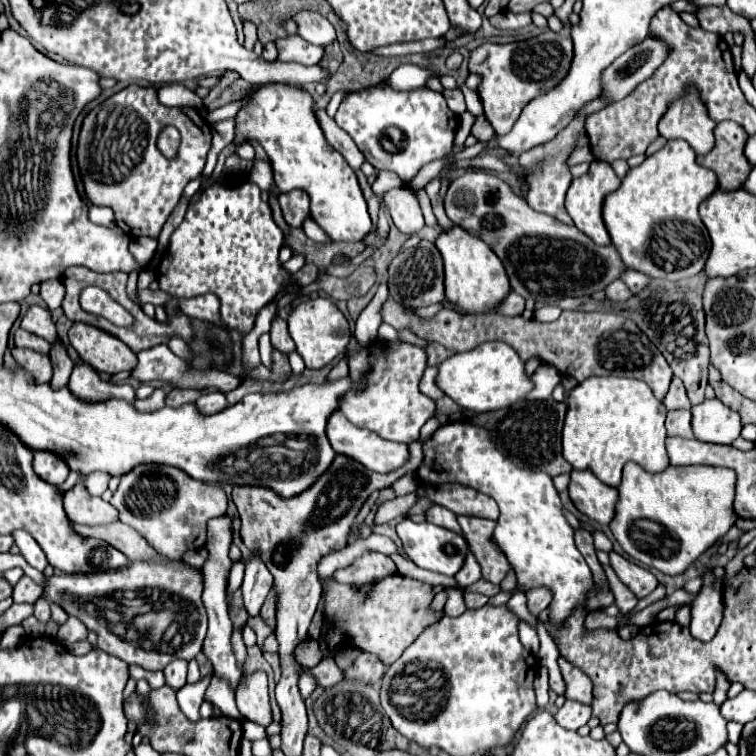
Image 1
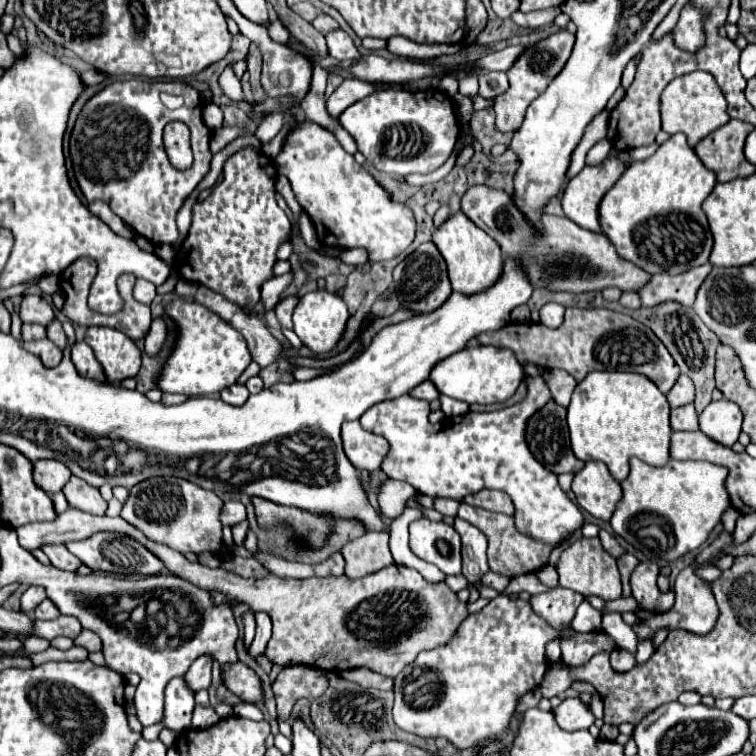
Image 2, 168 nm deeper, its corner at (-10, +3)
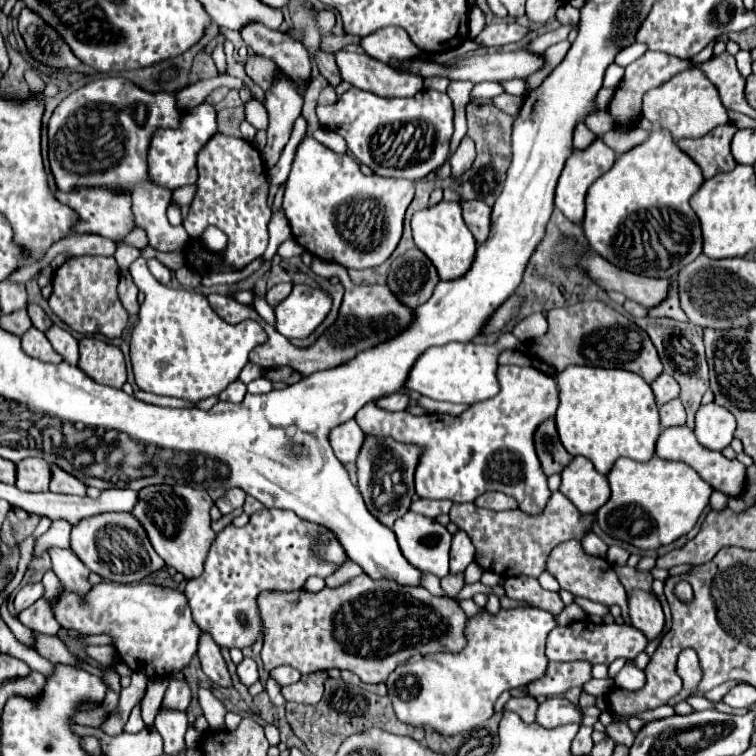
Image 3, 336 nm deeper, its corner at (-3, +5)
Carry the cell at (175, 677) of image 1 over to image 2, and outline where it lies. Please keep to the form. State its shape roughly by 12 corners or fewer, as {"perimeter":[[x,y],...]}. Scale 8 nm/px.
{"perimeter":[[177,676],[165,688],[165,718],[144,728],[155,740],[163,728],[191,728],[193,692]]}

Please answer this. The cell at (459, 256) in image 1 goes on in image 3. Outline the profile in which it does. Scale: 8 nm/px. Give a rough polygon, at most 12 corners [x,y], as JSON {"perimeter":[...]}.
{"perimeter":[[460,202],[412,216],[416,246],[440,280],[464,276],[476,240]]}

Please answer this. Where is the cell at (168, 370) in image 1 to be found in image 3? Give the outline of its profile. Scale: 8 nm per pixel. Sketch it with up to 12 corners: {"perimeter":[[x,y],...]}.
{"perimeter":[[266,376],[248,384],[250,394],[266,394],[274,390]]}

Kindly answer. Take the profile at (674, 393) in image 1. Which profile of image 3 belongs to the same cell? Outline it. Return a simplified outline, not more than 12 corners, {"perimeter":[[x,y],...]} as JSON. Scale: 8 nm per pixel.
{"perimeter":[[666,372],[650,384],[658,406],[678,398],[680,386]]}

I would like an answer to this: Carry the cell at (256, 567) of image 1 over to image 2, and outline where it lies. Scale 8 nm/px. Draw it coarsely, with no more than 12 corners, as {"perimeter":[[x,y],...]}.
{"perimeter":[[255,614],[257,634],[249,648],[253,658],[265,652],[271,638],[271,618]]}

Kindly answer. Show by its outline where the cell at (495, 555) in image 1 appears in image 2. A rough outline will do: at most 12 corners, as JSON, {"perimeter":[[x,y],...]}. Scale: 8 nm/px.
{"perimeter":[[459,506],[489,540],[493,572],[537,572],[551,548],[517,532],[513,516]]}

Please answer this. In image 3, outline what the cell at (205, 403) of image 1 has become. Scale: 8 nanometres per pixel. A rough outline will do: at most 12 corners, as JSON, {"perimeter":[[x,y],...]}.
{"perimeter":[[236,380],[218,398],[242,402],[246,384]]}

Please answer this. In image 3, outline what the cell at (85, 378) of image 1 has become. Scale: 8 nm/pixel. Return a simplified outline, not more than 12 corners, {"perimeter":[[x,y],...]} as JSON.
{"perimeter":[[54,324],[44,334],[72,366],[78,364],[78,342]]}

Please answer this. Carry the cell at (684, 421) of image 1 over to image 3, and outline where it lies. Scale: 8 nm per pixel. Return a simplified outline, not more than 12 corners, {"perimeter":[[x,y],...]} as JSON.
{"perimeter":[[678,398],[662,404],[662,428],[686,424]]}

